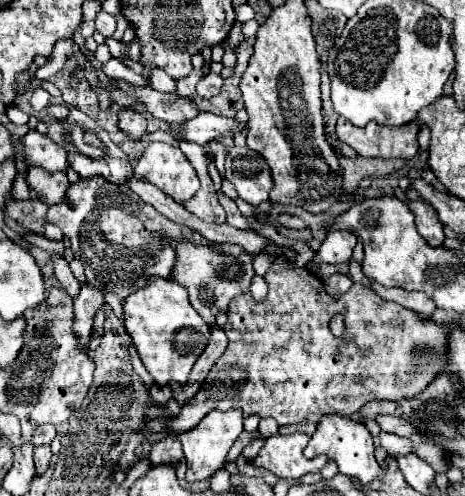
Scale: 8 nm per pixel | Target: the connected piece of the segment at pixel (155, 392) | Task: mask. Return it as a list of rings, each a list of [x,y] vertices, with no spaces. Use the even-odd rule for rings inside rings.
[[[152,384],[150,394],[152,394],[152,399],[155,403],[160,406],[164,406],[173,397],[173,391],[169,385],[158,386],[158,384]]]

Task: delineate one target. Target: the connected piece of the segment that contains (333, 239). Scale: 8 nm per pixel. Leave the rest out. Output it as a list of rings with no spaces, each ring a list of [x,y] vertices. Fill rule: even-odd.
[[[330,230],[320,250],[316,252],[316,260],[326,264],[346,264],[352,258],[352,250],[356,246],[356,236],[348,230]]]

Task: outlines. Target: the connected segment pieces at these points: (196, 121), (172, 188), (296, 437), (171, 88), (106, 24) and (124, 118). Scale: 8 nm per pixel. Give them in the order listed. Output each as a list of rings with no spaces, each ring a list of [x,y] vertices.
[[[200,112],[196,118],[188,120],[186,124],[170,124],[170,134],[174,140],[188,140],[200,146],[206,146],[210,140],[224,136],[226,132],[242,132],[246,134],[246,126],[240,128],[234,118],[224,118],[208,112]]]
[[[152,142],[134,168],[138,180],[146,180],[160,188],[174,202],[184,204],[200,188],[194,166],[178,146]]]
[[[290,434],[290,436],[270,436],[264,444],[264,448],[258,452],[254,460],[250,460],[252,466],[260,466],[276,474],[284,480],[298,480],[304,474],[320,472],[328,458],[318,456],[314,460],[308,460],[304,456],[304,448],[308,444],[308,436],[304,434]]]
[[[154,68],[152,74],[154,74],[154,76],[152,76],[152,80],[150,80],[150,86],[152,86],[154,90],[158,90],[158,92],[162,92],[162,94],[176,94],[176,82],[174,82],[170,76],[166,76],[166,72],[162,72],[160,68]]]
[[[102,10],[100,16],[96,16],[96,28],[100,30],[100,34],[102,34],[104,38],[110,38],[110,36],[114,34],[114,28],[116,28],[114,16],[110,16],[110,14],[106,14],[106,12]]]
[[[122,108],[118,114],[118,128],[126,132],[132,140],[142,140],[142,136],[146,134],[146,118],[140,112]]]

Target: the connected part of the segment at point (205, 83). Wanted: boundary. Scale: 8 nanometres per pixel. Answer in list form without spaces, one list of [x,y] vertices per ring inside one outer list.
[[[208,74],[208,76],[204,76],[198,84],[196,84],[196,94],[200,96],[200,98],[212,98],[212,96],[216,96],[218,92],[220,92],[220,88],[222,88],[222,76],[220,74]]]

